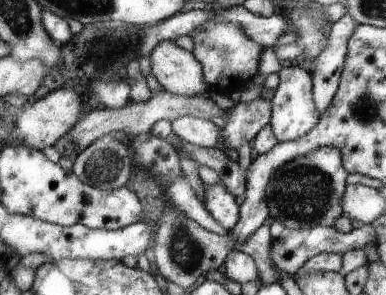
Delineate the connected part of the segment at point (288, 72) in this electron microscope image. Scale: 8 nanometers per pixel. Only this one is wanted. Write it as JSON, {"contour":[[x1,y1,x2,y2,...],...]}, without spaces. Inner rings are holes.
{"contour":[[284,64,279,74,280,81,271,100,272,116,269,124,278,142,289,142,297,140,312,131,321,117,321,111,317,108,313,93,312,73,299,66,294,67,290,64]]}

